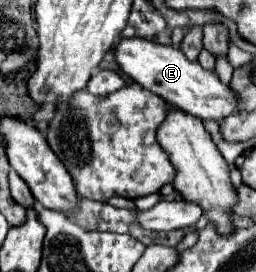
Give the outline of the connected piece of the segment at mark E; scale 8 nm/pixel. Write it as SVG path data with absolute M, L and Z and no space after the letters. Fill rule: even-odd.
M120 38L114 46L114 58L120 70L138 82L142 88L158 94L178 110L188 112L202 120L220 120L236 112L236 94L230 86L222 84L216 72L204 70L198 62L190 62L180 48L158 44L146 38Z

